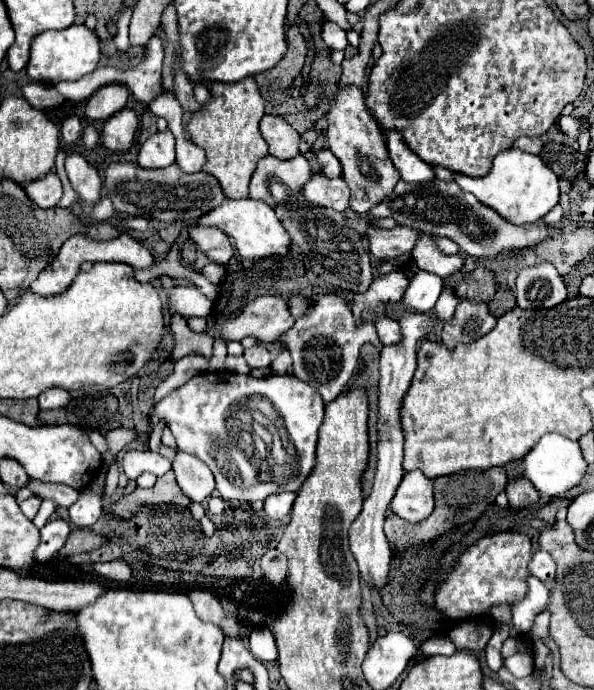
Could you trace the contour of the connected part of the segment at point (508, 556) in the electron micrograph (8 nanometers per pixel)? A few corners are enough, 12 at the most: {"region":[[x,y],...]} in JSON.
{"region":[[499,532],[465,550],[439,586],[447,618],[489,616],[527,590],[533,548]]}

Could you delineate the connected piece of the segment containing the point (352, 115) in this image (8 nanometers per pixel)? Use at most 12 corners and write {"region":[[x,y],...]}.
{"region":[[339,88],[327,148],[363,214],[401,176],[359,88]]}

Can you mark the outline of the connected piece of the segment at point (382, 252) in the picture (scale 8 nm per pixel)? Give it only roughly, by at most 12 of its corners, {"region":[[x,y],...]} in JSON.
{"region":[[369,224],[365,234],[375,258],[395,260],[413,252],[419,230]]}

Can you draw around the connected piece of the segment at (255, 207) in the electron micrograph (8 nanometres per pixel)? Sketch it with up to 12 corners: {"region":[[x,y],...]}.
{"region":[[223,200],[201,226],[233,238],[245,260],[285,256],[291,236],[273,208]]}

